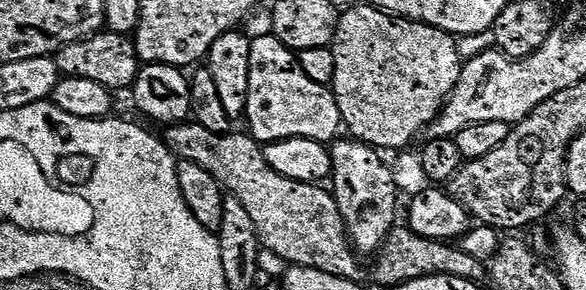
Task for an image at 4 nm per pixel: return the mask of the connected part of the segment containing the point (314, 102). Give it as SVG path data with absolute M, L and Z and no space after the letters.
M268 32L261 38L252 38L247 122L252 137L261 144L281 142L287 138L332 144L336 133L342 130L336 95L329 87L314 84L314 80L302 72L299 57L280 45L279 40Z

